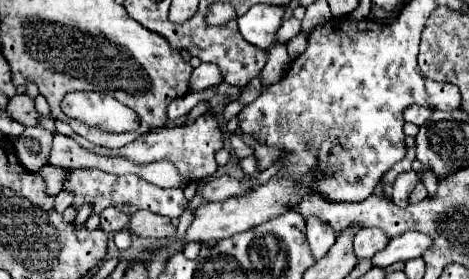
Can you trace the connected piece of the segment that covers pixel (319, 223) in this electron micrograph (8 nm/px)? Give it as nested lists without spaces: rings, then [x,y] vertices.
[[[312,217],[306,223],[308,223],[306,237],[308,237],[308,245],[310,245],[310,251],[312,251],[312,257],[316,261],[320,261],[330,251],[330,247],[336,243],[336,235],[334,235],[332,227],[326,221],[318,219],[318,217]]]

